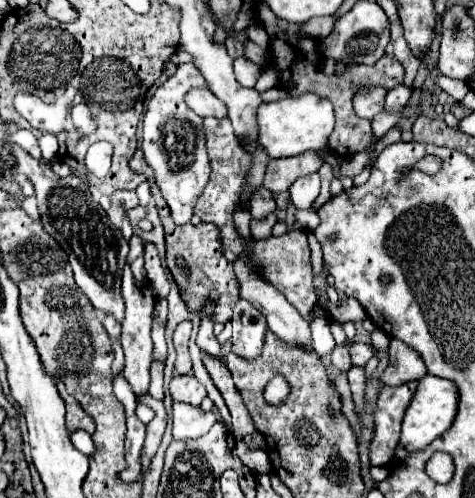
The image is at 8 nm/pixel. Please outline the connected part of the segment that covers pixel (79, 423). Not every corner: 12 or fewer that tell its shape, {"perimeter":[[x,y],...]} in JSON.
{"perimeter":[[56,381],[66,403],[66,427],[72,435],[78,429],[94,433],[94,421],[80,409],[80,403]]}

